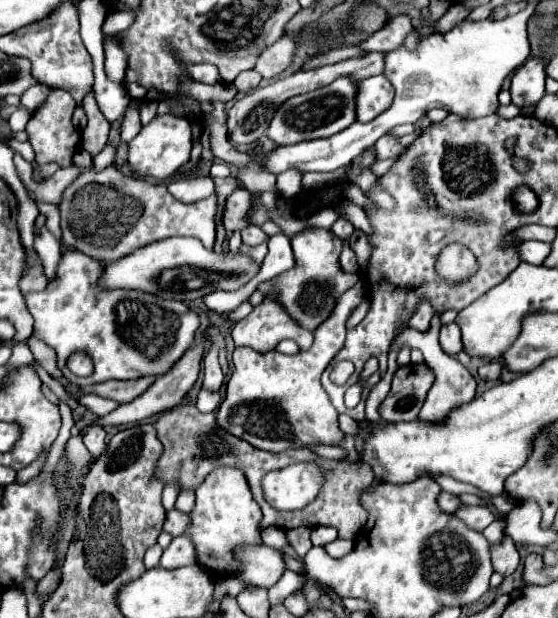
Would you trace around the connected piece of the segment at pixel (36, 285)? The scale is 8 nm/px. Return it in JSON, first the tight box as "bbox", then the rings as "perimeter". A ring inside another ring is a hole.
{"bbox":[19,251,48,293],"perimeter":[[[26,251],[26,267],[24,267],[19,281],[20,291],[22,293],[42,291],[46,287],[46,283],[48,283],[48,279],[44,275],[44,267],[42,267],[40,257],[34,251]]]}

